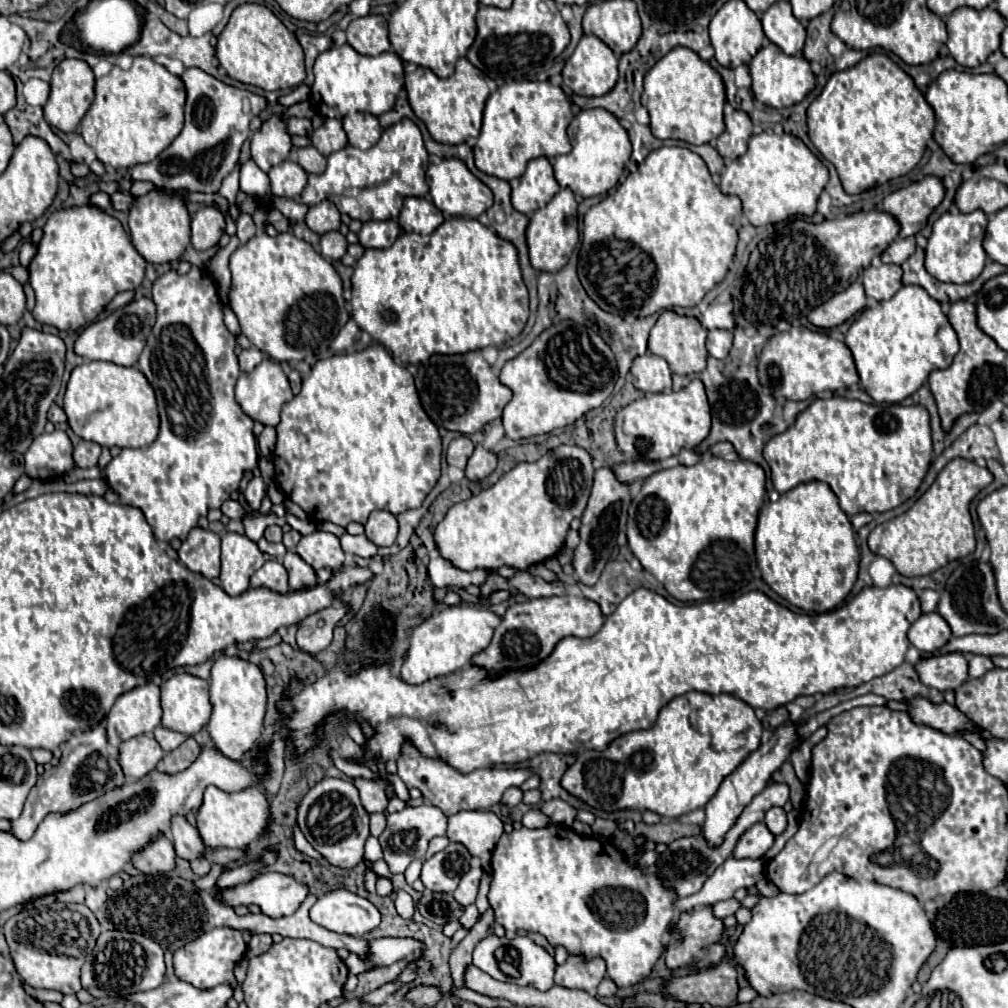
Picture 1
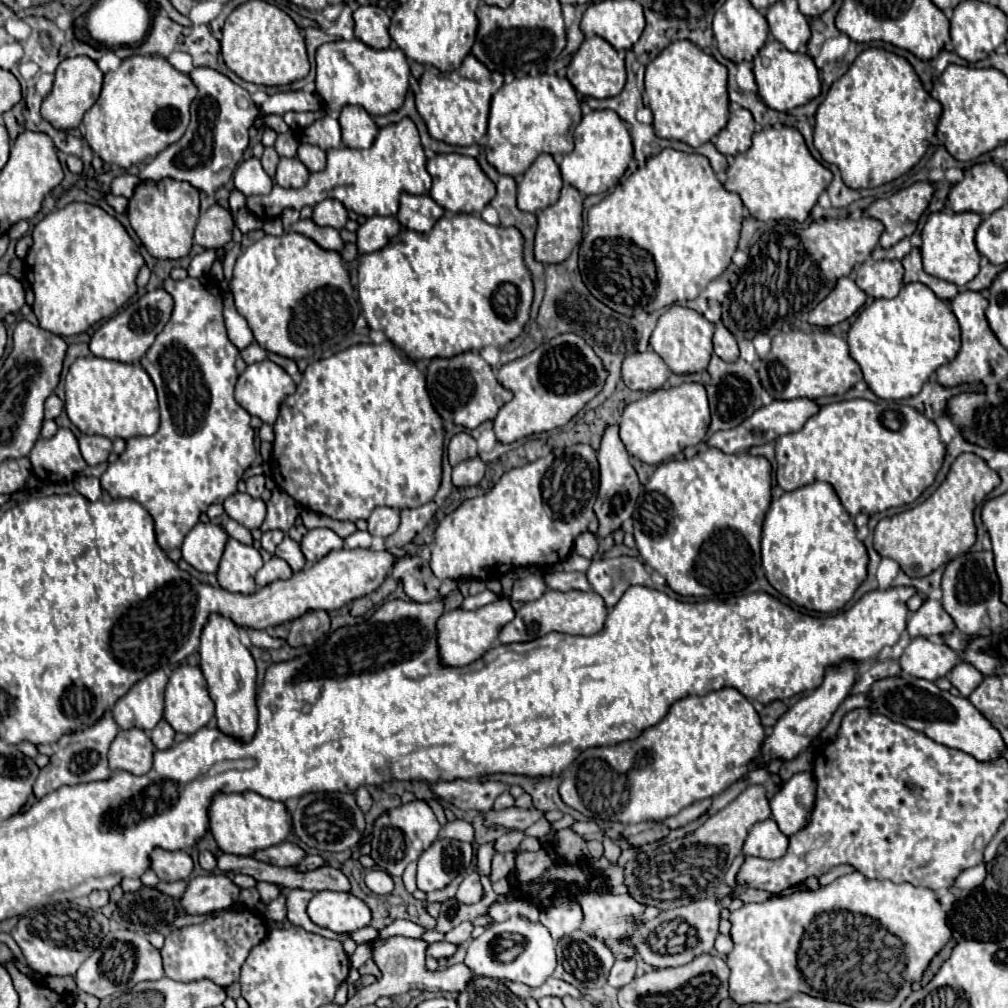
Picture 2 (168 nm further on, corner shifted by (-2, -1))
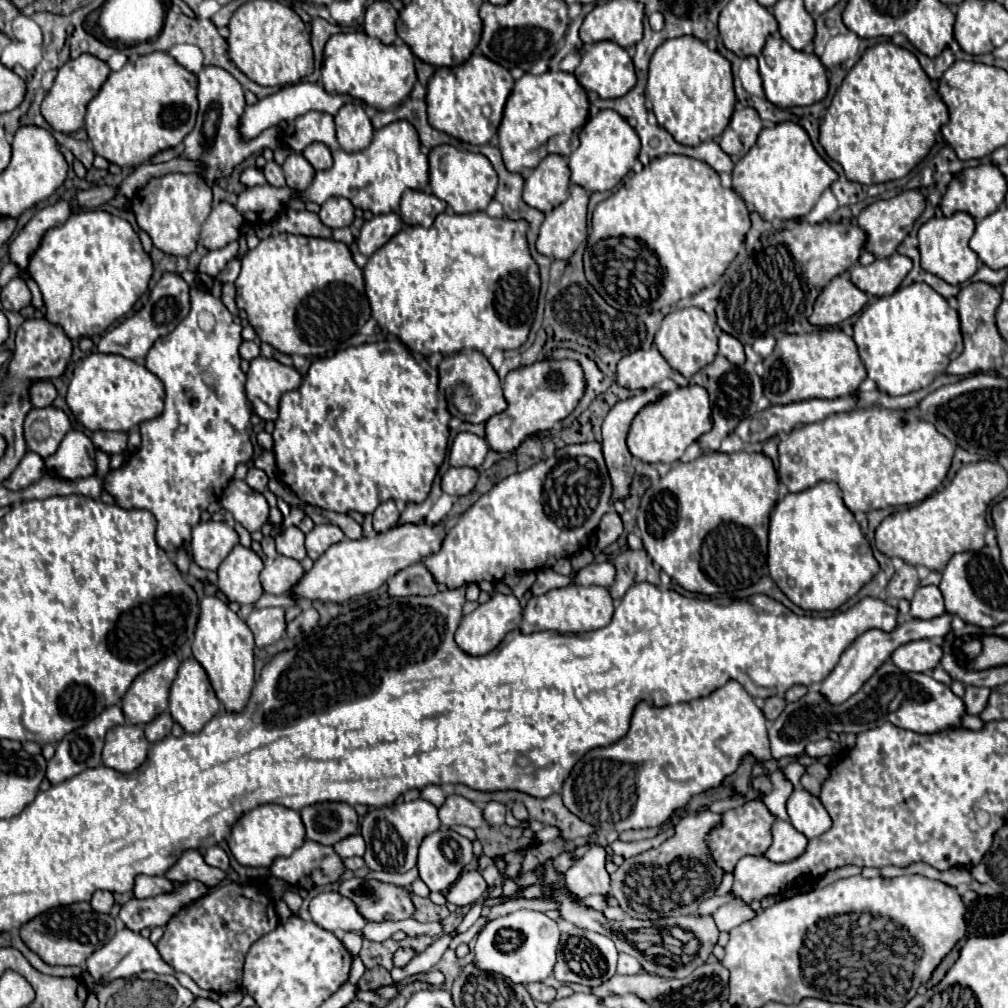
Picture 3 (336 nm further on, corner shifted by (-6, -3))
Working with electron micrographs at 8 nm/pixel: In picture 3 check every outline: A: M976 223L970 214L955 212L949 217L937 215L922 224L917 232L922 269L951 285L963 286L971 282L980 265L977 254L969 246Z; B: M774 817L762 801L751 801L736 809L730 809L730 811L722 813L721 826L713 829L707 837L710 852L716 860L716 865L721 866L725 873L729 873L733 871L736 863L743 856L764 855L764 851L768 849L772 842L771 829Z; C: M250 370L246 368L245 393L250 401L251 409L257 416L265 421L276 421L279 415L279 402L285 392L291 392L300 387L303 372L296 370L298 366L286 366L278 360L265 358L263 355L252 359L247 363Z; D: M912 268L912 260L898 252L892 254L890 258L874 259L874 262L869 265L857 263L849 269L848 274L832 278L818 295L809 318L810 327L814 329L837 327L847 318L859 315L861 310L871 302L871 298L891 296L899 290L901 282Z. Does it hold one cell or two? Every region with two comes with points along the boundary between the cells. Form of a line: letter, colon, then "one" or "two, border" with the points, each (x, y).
A: one
B: one
C: one
D: two, border (848, 274), (851, 280), (870, 298)

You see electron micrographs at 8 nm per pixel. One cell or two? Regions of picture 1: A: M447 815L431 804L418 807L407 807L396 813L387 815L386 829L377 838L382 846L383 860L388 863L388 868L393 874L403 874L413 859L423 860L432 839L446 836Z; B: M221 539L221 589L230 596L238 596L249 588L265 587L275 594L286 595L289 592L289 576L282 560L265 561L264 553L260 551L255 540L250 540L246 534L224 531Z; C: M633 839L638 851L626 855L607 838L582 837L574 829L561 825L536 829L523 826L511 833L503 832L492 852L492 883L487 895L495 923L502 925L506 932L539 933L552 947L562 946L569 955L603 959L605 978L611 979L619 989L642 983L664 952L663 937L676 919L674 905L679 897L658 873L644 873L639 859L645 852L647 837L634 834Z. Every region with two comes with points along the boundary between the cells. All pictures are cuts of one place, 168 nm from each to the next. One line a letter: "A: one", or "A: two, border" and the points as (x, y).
A: one
B: two, border (265, 562), (249, 577), (249, 587)
C: one

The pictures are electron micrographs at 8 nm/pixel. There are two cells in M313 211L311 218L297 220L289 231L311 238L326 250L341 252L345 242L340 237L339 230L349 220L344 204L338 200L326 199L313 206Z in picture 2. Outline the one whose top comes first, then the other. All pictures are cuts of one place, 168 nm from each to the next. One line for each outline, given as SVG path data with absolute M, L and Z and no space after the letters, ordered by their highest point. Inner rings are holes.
M326 199L313 206L311 219L322 227L332 227L336 230L344 228L348 219L348 211L338 200Z
M311 218L299 219L292 224L289 231L298 232L311 238L326 250L336 250L341 252L342 247L345 245L342 237L340 237L339 230L332 227L322 227L316 224Z

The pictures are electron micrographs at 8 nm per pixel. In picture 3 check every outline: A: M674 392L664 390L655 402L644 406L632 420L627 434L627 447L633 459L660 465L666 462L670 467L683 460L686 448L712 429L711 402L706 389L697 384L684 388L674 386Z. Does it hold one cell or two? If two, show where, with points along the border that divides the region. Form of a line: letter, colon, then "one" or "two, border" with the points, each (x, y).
A: one

